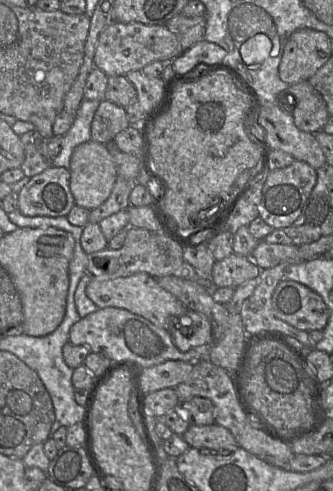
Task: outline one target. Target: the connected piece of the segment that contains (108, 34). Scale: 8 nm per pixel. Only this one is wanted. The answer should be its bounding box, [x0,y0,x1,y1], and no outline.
[93,22,184,77]

